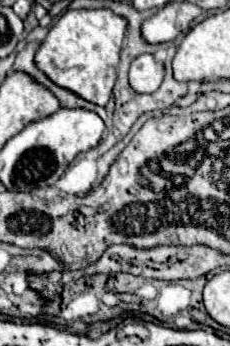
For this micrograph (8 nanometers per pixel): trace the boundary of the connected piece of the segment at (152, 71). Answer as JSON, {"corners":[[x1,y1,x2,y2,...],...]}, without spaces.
{"corners":[[152,54,138,56,130,66,130,86,140,94,152,94,158,90,164,78,164,68,156,64]]}

